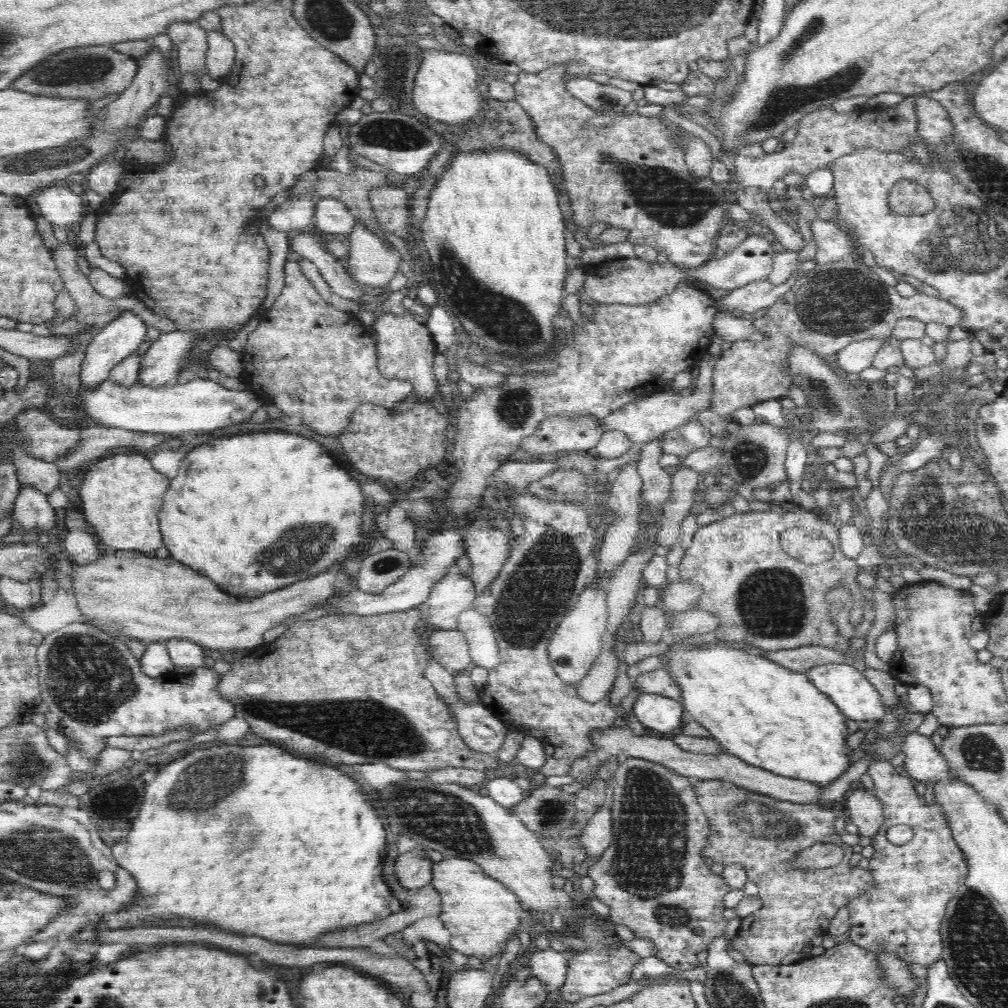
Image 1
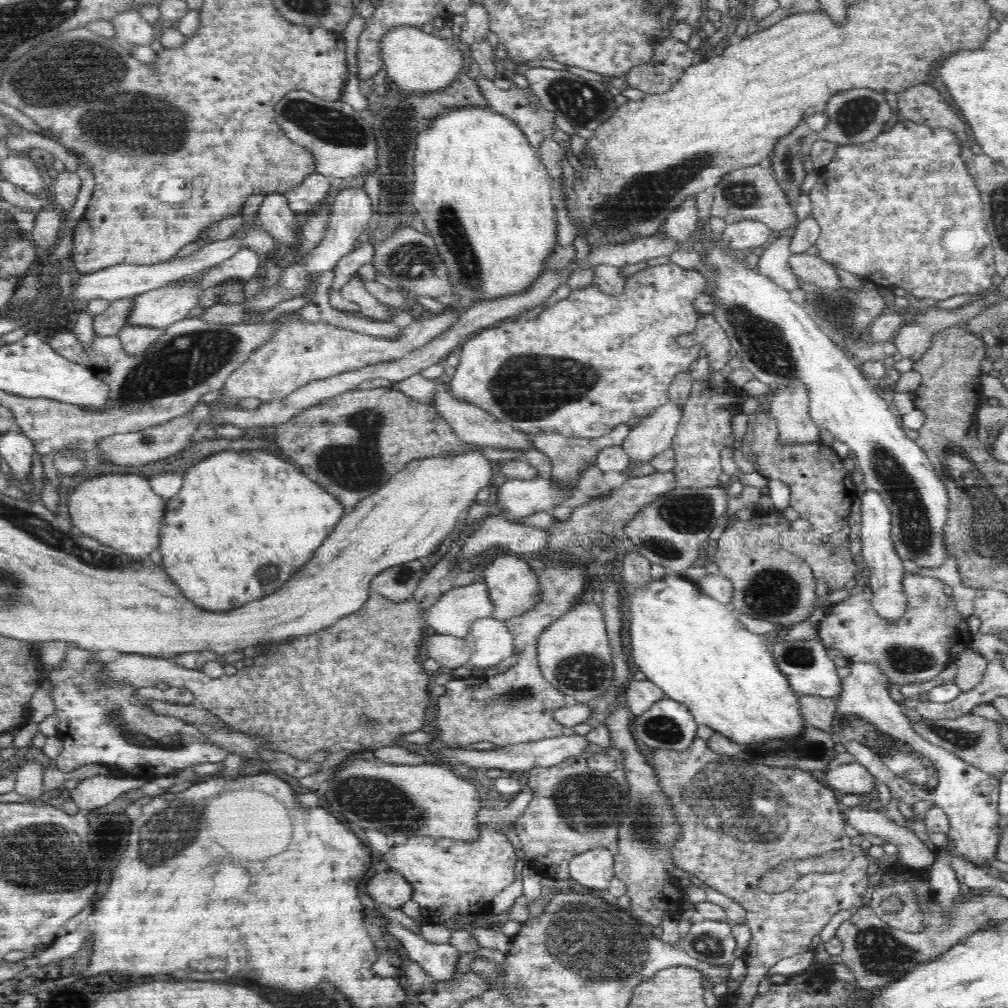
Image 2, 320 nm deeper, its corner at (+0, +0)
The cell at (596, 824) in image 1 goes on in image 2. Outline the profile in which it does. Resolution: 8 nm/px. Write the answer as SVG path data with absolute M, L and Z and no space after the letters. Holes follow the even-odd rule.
M592 848L574 855L569 864L569 874L589 889L607 889L614 877L614 850Z

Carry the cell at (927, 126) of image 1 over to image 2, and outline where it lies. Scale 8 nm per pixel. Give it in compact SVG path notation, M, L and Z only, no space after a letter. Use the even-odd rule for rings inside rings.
M900 119L888 132L884 131L879 134L878 138L874 138L872 142L839 145L830 163L821 168L818 175L819 180L809 192L809 196L812 208L811 216L819 223L821 229L815 247L820 251L819 258L825 262L862 279L868 279L876 286L890 289L903 288L918 299L930 298L943 301L957 295L975 295L993 289L992 278L997 274L995 253L992 240L987 232L987 223L983 218L980 193L961 156L961 139L952 130L949 130L949 127L929 127L916 124L908 119Z

